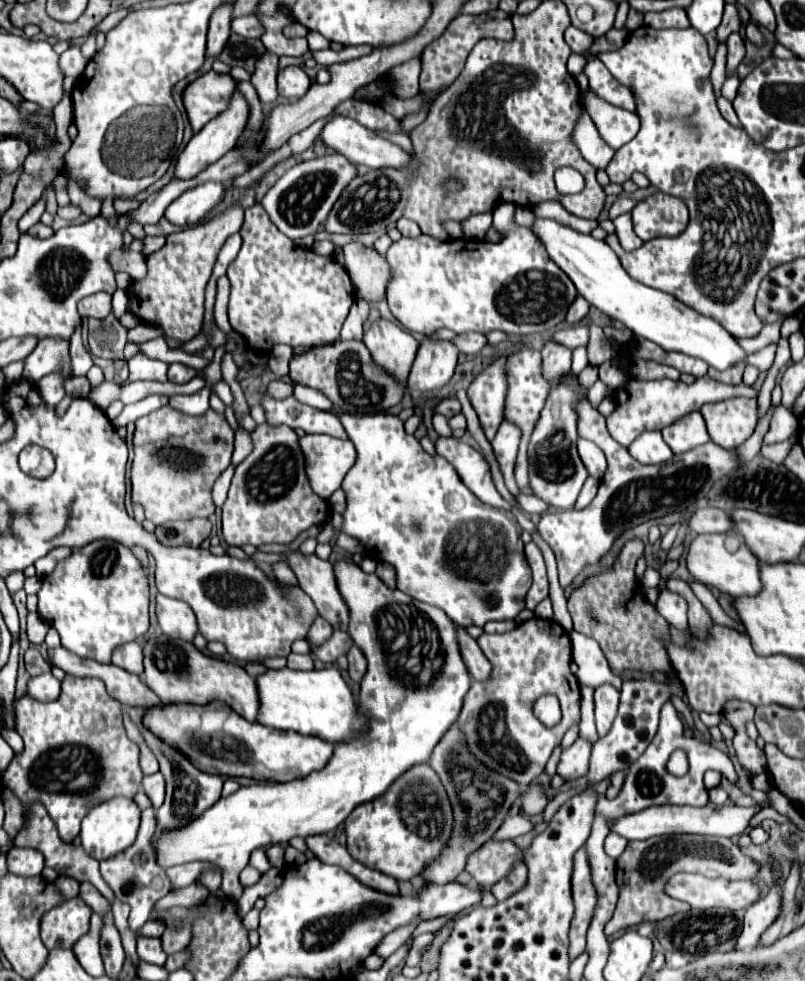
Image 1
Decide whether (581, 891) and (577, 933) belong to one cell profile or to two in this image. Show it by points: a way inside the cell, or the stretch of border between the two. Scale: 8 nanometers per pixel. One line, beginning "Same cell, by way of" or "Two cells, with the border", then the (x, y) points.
Same cell, by way of (581, 912)

